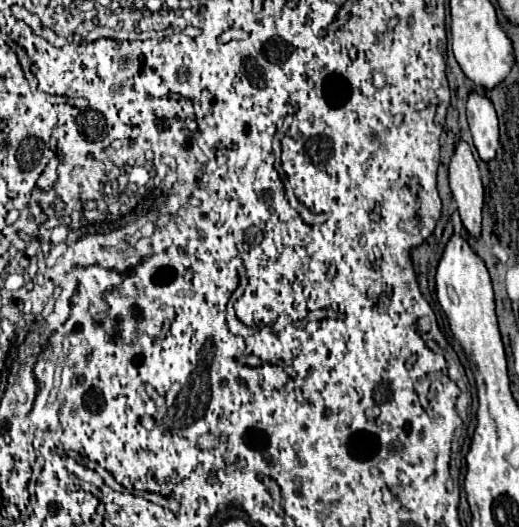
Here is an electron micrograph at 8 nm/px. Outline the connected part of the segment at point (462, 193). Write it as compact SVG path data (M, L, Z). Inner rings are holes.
M459 143L455 147L455 155L451 159L449 169L449 185L453 191L453 199L457 203L457 211L461 215L463 227L475 239L481 237L481 209L483 209L483 183L479 175L477 161L467 143Z

